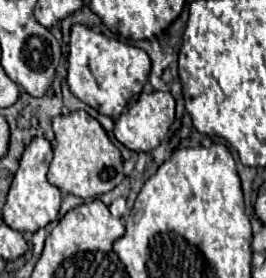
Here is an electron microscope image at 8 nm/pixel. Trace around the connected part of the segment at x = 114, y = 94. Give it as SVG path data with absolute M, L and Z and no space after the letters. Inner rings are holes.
M82 24L72 26L70 34L70 58L68 58L68 86L76 98L92 106L104 116L118 116L128 110L130 104L136 102L150 74L150 58L144 50L120 42L116 38L108 38L104 34L96 34Z

